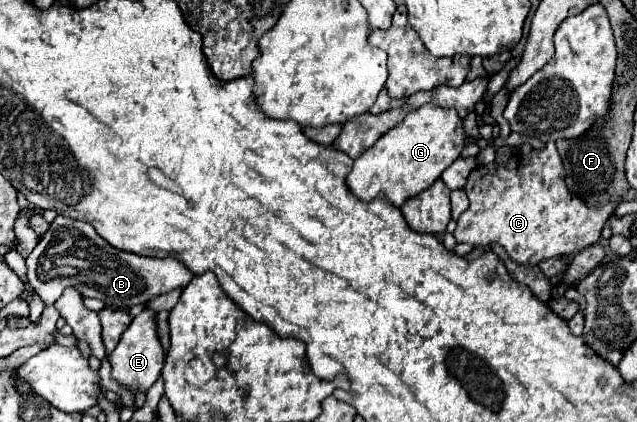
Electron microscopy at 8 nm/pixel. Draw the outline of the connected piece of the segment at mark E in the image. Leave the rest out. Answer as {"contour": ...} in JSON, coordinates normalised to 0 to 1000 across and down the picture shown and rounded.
{"contour":[[[224,732],[209,756],[209,765],[196,780],[196,789],[190,794],[187,818],[171,841],[171,855],[174,855],[174,870],[177,870],[177,898],[187,903],[206,931],[212,931],[212,922],[231,927],[253,889],[253,870],[256,870],[256,855],[259,855],[259,832],[253,822],[250,794],[246,794],[243,746],[246,742],[240,732]]]}

